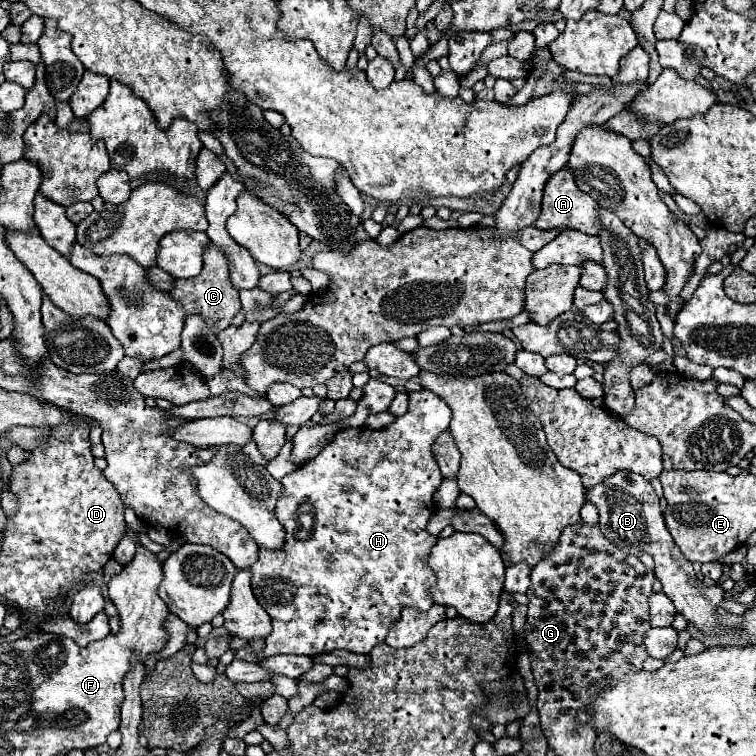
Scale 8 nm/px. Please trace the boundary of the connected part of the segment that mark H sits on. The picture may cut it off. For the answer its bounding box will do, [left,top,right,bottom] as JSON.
[251,390,451,660]

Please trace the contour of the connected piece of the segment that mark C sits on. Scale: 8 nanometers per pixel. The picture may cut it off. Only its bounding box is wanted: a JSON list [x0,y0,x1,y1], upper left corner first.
[169,242,241,332]

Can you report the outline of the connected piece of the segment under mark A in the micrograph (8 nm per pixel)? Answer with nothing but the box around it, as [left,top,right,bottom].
[533,166,601,234]

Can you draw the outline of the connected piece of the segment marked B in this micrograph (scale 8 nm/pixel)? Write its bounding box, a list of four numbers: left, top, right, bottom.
[587,470,729,636]

